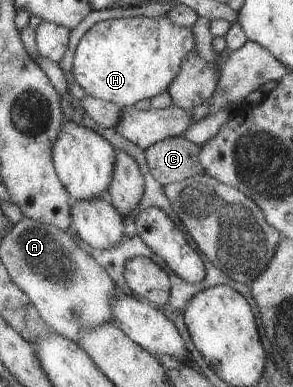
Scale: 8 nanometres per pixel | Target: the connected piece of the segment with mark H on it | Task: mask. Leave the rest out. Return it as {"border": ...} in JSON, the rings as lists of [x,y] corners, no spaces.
{"border":[[[127,17],[96,22],[79,39],[71,73],[87,95],[116,104],[120,109],[166,91],[180,62],[195,50],[189,28],[178,28],[168,18]]]}

